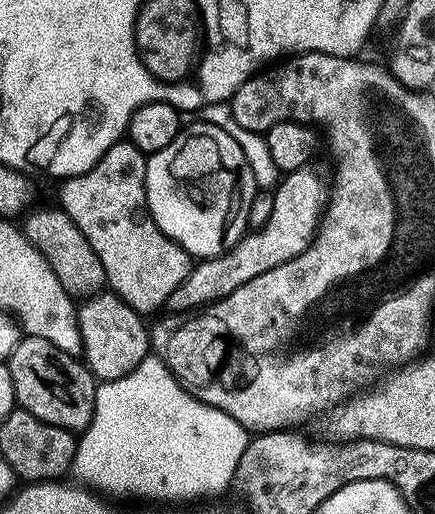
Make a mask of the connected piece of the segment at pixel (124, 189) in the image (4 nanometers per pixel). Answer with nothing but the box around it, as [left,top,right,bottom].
[59,141,193,312]

